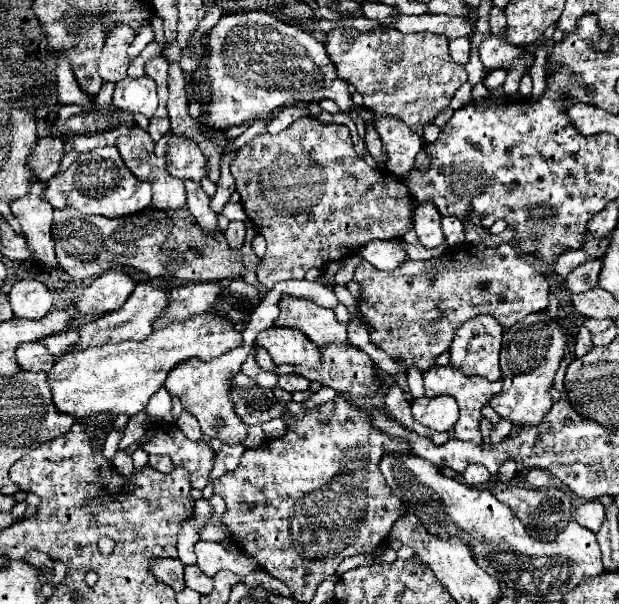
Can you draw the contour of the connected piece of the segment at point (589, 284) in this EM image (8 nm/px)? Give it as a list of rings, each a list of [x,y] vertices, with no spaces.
[[[590,260],[590,262],[582,262],[580,266],[576,266],[568,278],[566,278],[566,288],[570,292],[586,292],[598,286],[598,274],[600,274],[602,262],[600,260]]]

